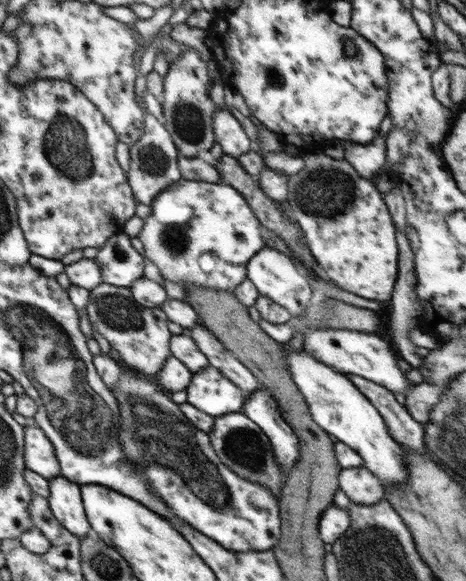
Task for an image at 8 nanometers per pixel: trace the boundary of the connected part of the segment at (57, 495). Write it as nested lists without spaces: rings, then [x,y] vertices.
[[[55,477],[49,480],[49,491],[51,511],[64,527],[79,538],[92,534],[79,485],[65,477]]]

